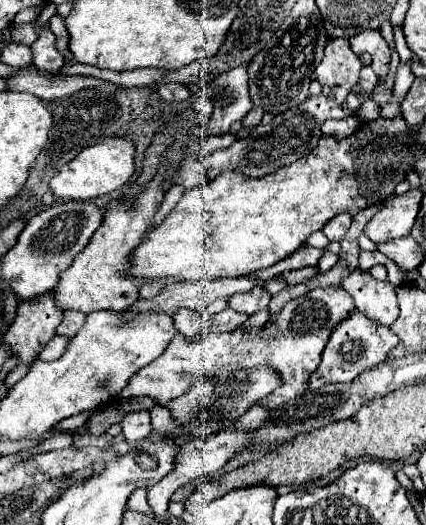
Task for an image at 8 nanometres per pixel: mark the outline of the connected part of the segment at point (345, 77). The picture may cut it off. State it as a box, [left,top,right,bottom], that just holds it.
[315,37,361,105]

